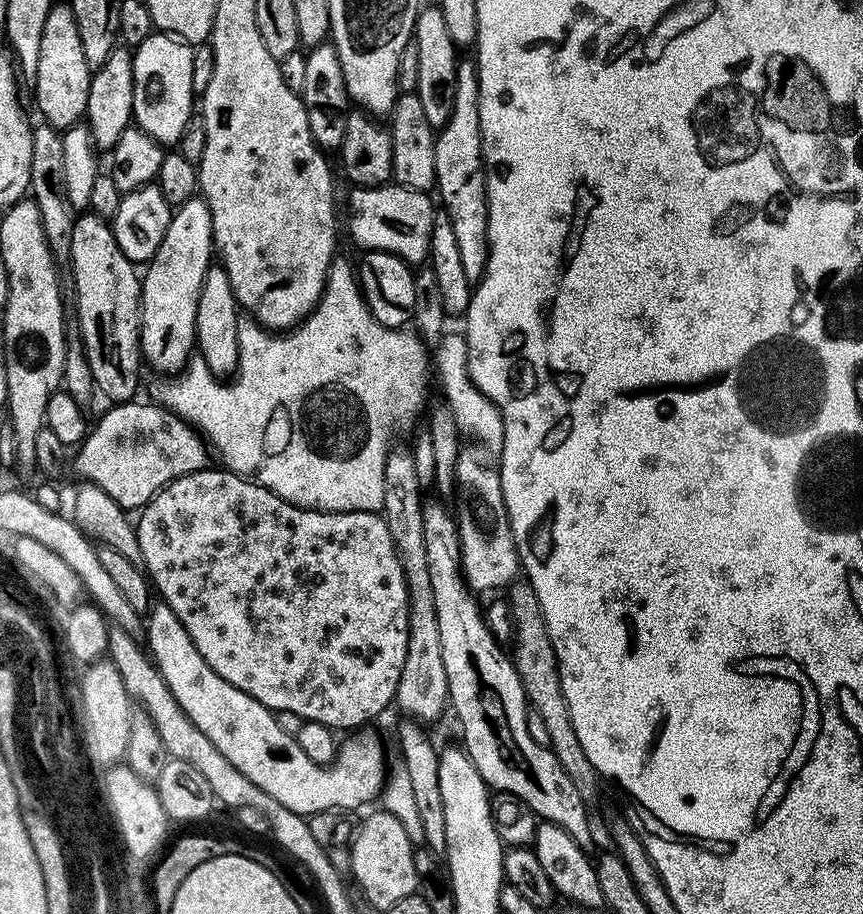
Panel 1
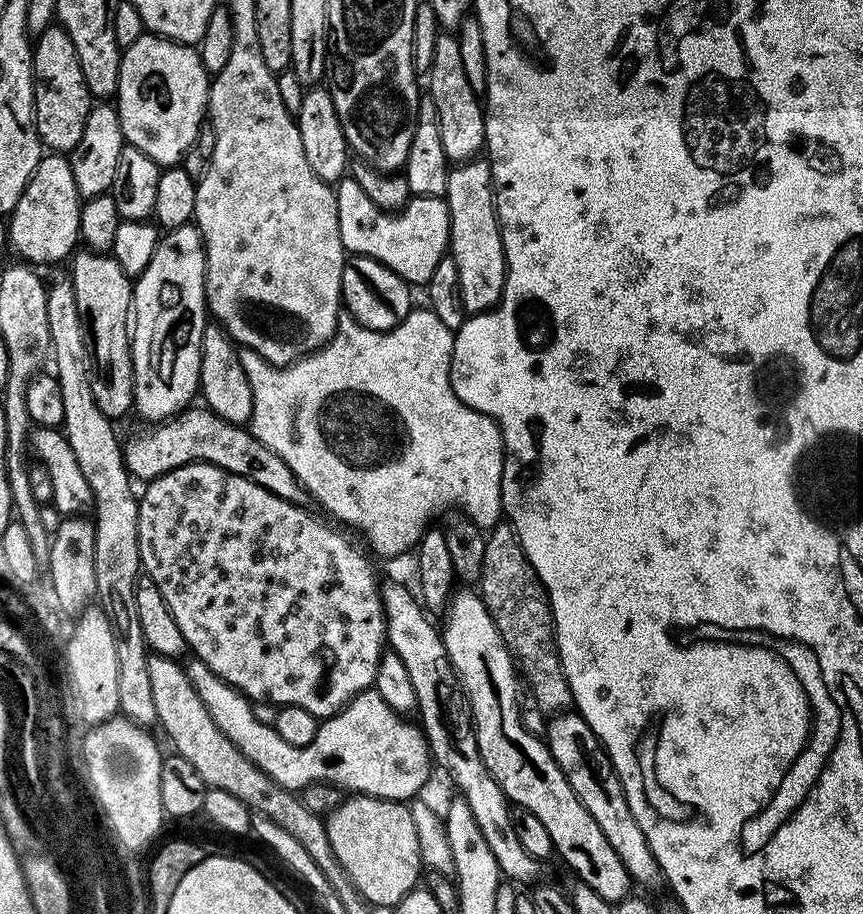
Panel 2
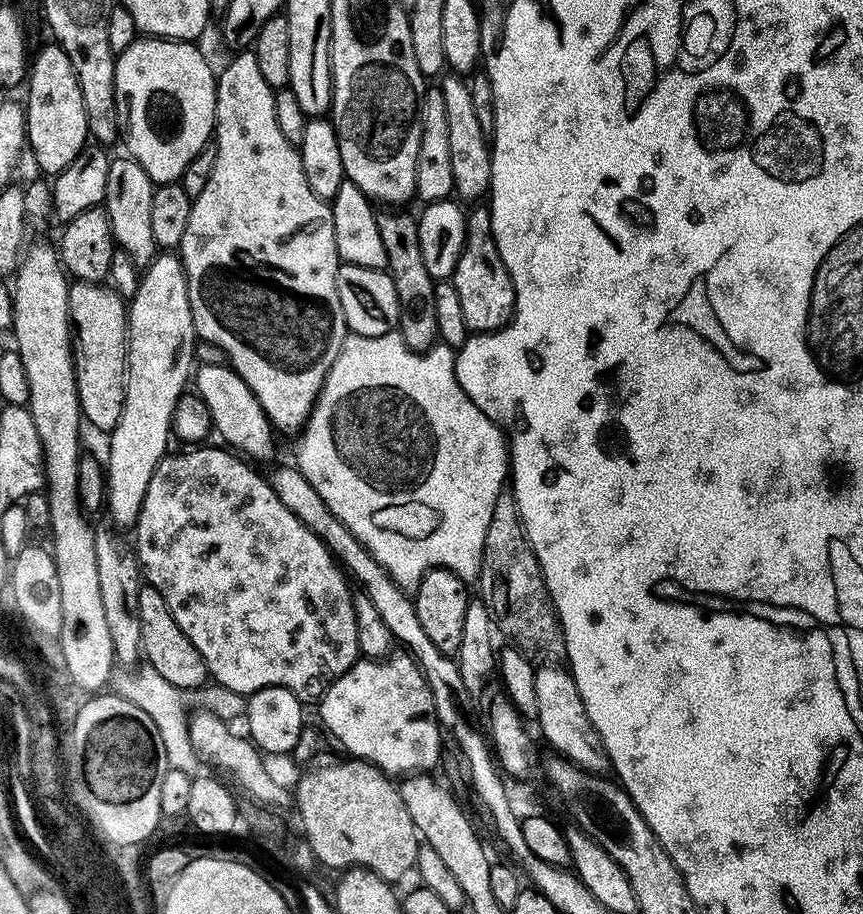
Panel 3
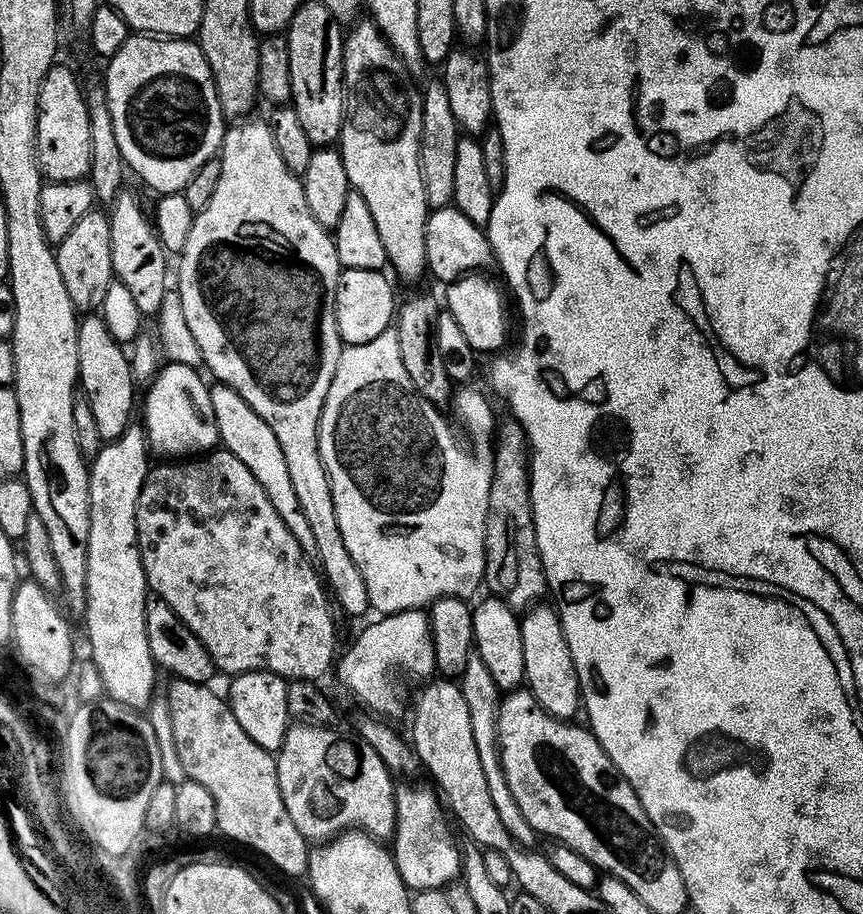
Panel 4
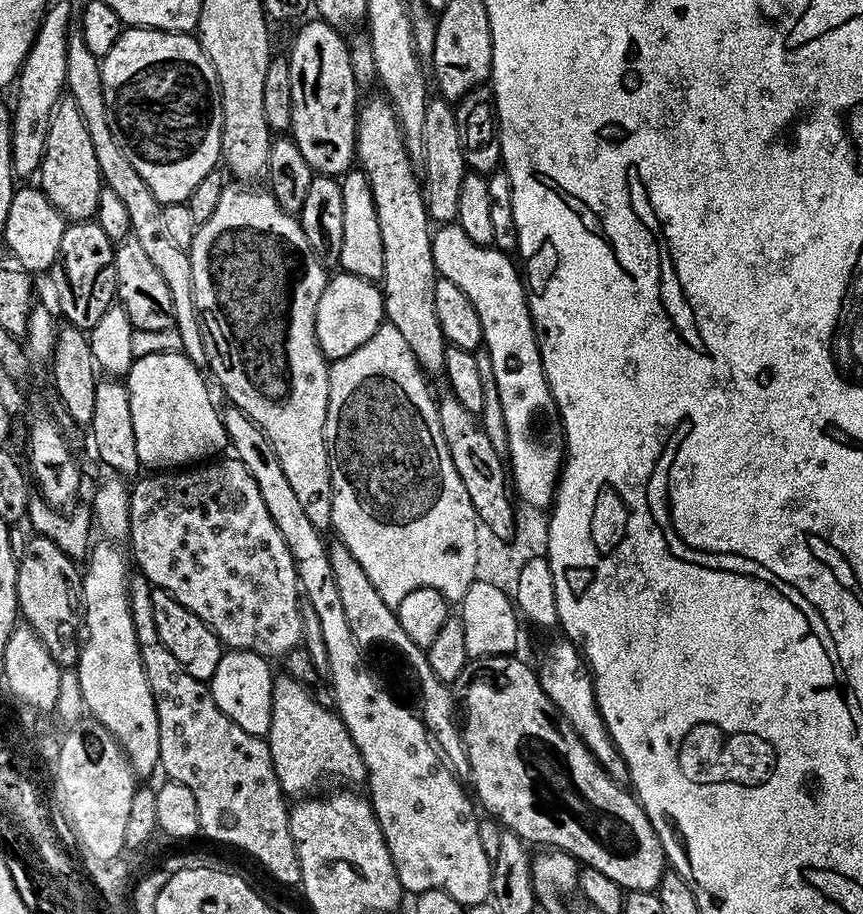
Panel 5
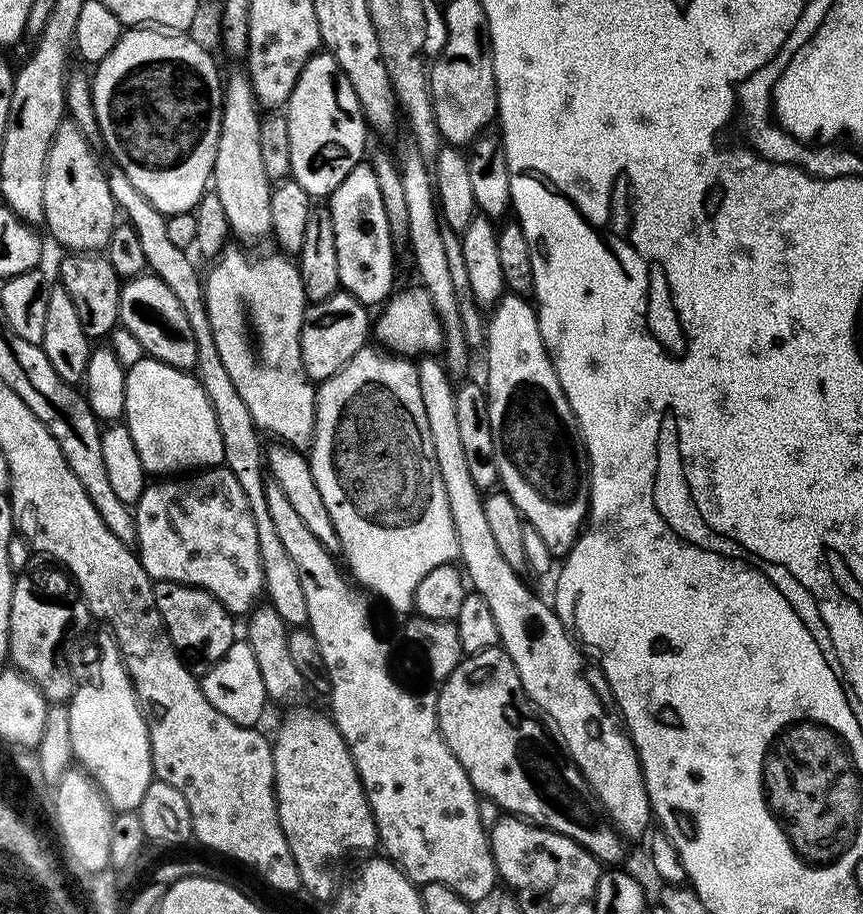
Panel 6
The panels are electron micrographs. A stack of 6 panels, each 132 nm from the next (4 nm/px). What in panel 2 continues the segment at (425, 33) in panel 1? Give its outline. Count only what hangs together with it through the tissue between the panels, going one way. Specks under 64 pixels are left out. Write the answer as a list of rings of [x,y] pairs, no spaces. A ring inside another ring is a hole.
[[[441,31],[440,37],[434,42],[434,62],[426,74],[428,88],[426,84],[427,99],[432,101],[436,111],[436,121],[438,122],[438,138],[442,138],[442,150],[446,150],[446,158],[453,165],[462,164],[466,160],[479,157],[485,151],[484,142],[484,117],[486,115],[485,105],[481,97],[472,89],[470,81],[466,79],[466,69],[462,67],[462,57],[460,56],[458,42],[451,31]]]

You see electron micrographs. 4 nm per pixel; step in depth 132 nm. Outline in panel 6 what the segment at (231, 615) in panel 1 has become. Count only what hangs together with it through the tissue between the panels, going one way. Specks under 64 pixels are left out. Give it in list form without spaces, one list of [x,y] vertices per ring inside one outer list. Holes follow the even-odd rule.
[[[217,466],[197,471],[195,474],[185,475],[183,478],[164,478],[161,484],[149,483],[144,489],[142,498],[134,505],[134,515],[136,517],[136,542],[135,551],[140,558],[140,565],[146,570],[146,574],[153,582],[162,580],[173,580],[176,584],[189,584],[195,588],[206,590],[214,594],[226,606],[226,610],[232,613],[233,617],[244,618],[251,613],[252,609],[261,603],[262,593],[265,591],[264,586],[264,567],[262,558],[258,554],[258,529],[254,526],[254,514],[250,514],[250,502],[246,502],[246,493],[242,490],[238,478],[229,468]]]

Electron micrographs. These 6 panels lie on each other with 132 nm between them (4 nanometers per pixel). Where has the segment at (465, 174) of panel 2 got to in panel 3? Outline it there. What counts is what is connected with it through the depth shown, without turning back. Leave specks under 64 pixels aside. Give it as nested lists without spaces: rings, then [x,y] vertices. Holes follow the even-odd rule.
[[[487,207],[469,211],[466,216],[464,249],[458,258],[458,266],[450,277],[462,305],[462,318],[466,318],[469,333],[496,332],[505,328],[516,310],[514,282],[498,254],[498,246],[492,233],[492,214]]]

